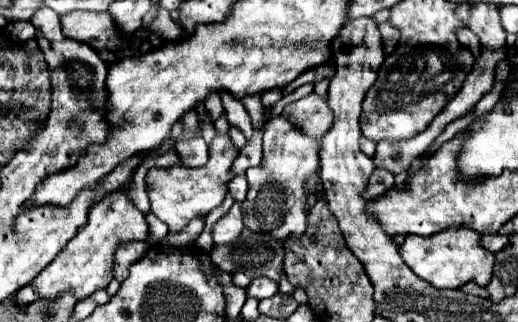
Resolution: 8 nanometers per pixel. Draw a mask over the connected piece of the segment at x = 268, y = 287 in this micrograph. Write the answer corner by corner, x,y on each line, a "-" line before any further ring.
258,277
258,279
252,279
252,283
246,287
246,297
254,297
258,301
262,299
268,299
272,295
278,293
278,285
266,277

